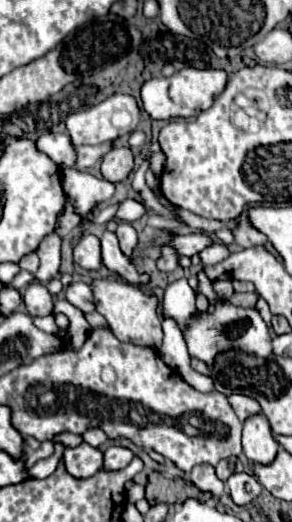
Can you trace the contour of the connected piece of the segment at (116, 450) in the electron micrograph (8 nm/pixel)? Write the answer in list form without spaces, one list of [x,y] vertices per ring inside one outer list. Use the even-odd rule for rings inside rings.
[[[110,446],[110,448],[104,452],[104,468],[106,468],[106,470],[120,470],[120,468],[128,466],[132,458],[134,458],[134,452],[132,452],[130,448]]]

